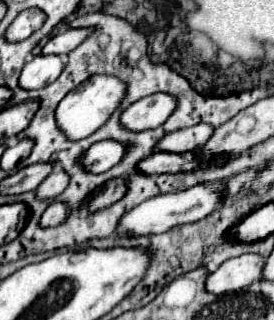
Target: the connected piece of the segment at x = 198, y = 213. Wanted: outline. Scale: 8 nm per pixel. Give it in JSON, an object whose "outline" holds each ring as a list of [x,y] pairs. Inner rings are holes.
{"outline":[[[225,178],[215,180],[215,182],[199,182],[187,190],[177,190],[177,192],[153,196],[149,200],[141,202],[139,206],[135,206],[133,210],[129,210],[121,220],[121,228],[127,230],[127,234],[149,236],[149,234],[159,234],[159,232],[171,230],[173,226],[183,226],[183,224],[207,218],[225,202],[225,182],[227,182]]]}

